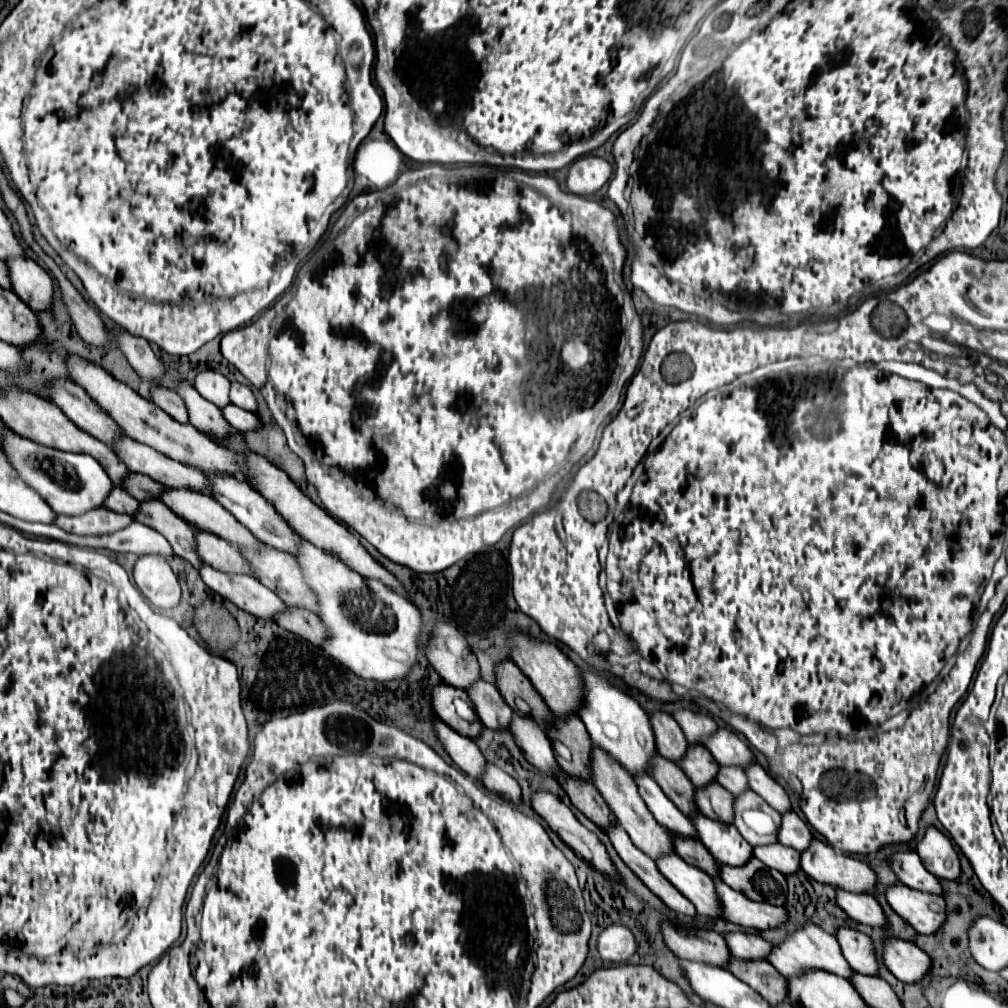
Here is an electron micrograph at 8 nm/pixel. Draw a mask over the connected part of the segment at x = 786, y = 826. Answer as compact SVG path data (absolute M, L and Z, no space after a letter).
M794 812L782 814L782 826L780 826L778 842L794 848L798 852L804 852L804 850L808 850L812 838L814 836L812 836L808 824L798 814L794 814Z

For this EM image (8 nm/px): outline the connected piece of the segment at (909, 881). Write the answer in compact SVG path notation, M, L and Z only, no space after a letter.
M898 852L890 860L898 880L914 890L920 890L924 894L942 894L942 886L936 876L932 876L928 870L924 870L920 858L916 852Z

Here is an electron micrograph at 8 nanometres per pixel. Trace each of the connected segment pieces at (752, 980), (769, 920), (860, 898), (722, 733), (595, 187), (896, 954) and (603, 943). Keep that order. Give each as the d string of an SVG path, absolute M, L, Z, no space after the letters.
M730 960L728 970L754 988L772 1006L788 1002L788 980L766 960Z
M716 882L716 890L722 902L722 910L728 922L734 922L746 930L772 930L788 920L786 908L766 902L750 902L744 894L732 890L724 882Z
M836 890L836 900L838 900L838 906L852 920L866 926L874 926L874 928L888 928L888 918L874 896Z
M720 728L716 734L712 734L712 738L706 740L706 748L712 752L714 760L720 766L746 768L756 762L752 750L734 732L728 732L726 728Z
M582 156L578 158L568 172L566 186L572 194L588 196L598 192L612 176L612 166L598 156Z
M896 938L886 940L884 964L898 980L908 984L920 982L932 970L932 958L928 958L924 950L920 950L916 944Z
M608 926L598 938L598 952L602 960L626 962L636 952L636 938L626 926Z

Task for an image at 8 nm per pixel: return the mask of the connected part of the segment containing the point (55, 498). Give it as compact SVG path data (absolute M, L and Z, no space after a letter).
M6 428L6 438L4 438L4 450L16 466L20 478L28 482L48 504L56 514L66 514L66 516L80 516L86 514L94 508L102 508L104 500L112 492L114 484L108 478L108 474L102 470L102 466L88 454L72 454L72 452L60 452L52 450L46 446L40 446L32 440L20 438L12 430Z

